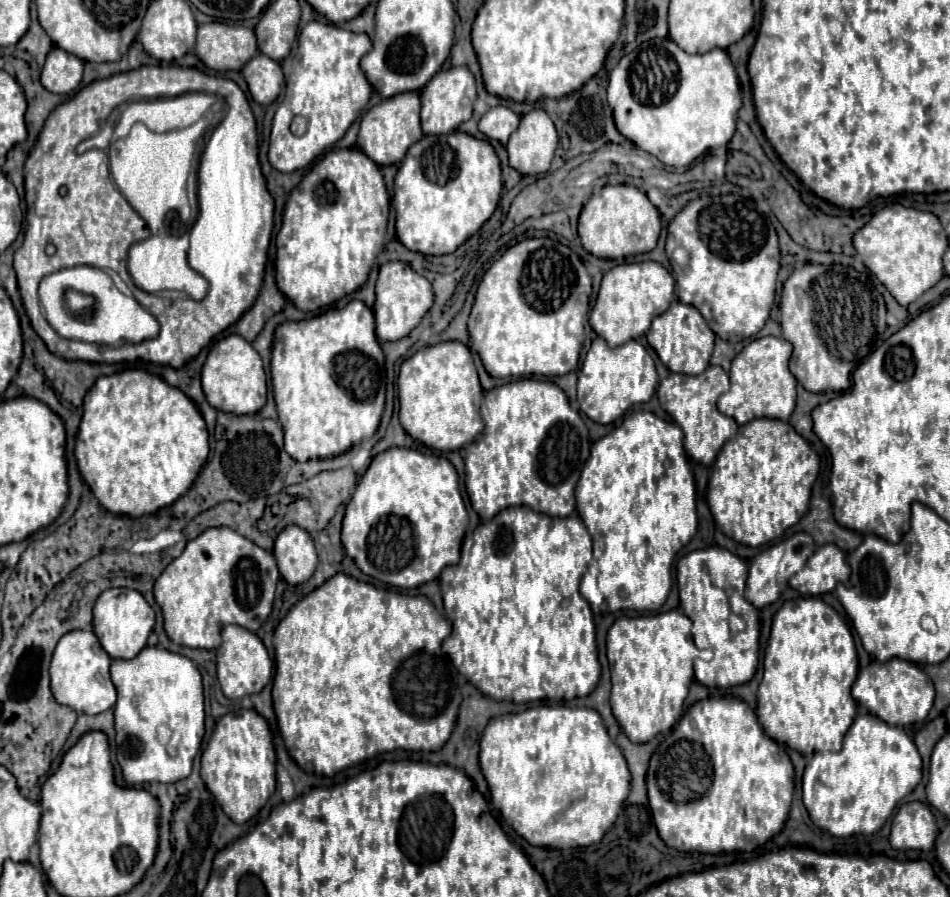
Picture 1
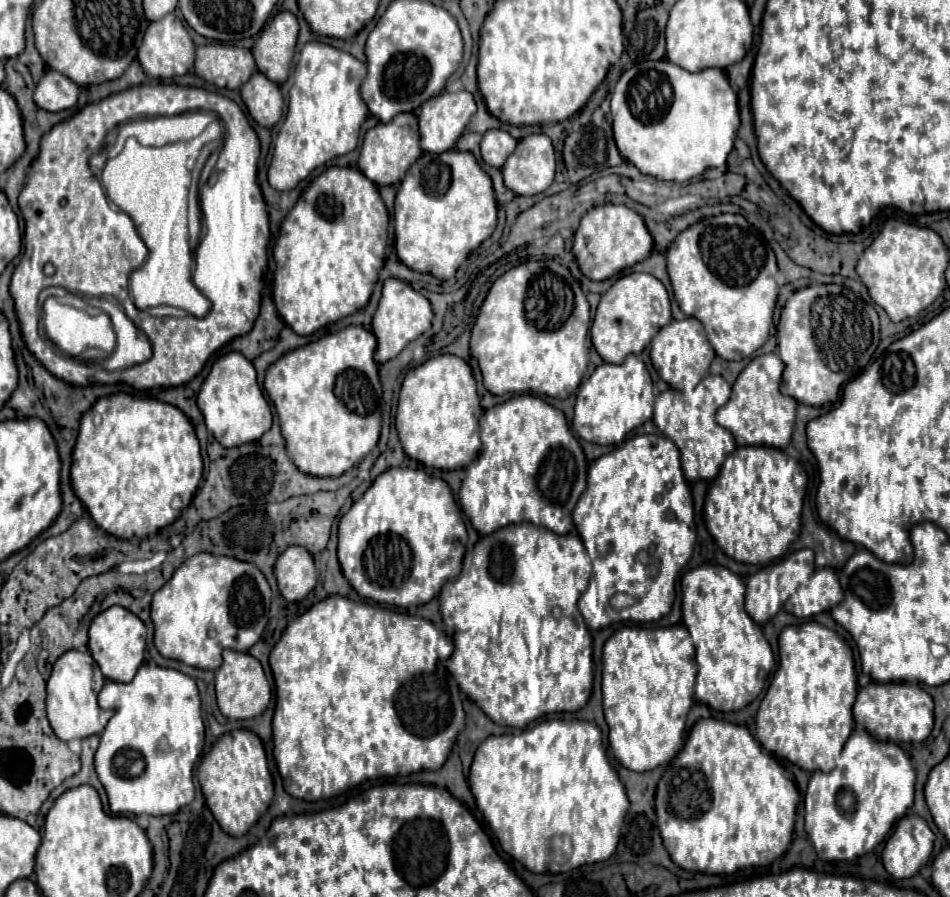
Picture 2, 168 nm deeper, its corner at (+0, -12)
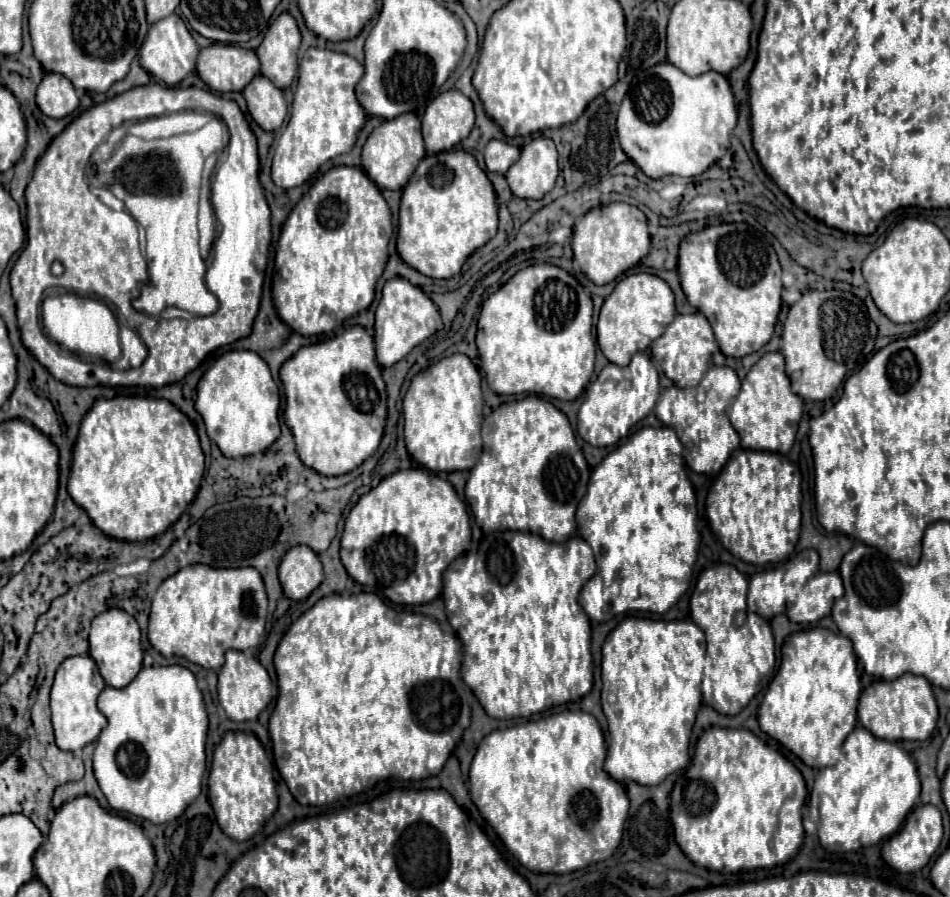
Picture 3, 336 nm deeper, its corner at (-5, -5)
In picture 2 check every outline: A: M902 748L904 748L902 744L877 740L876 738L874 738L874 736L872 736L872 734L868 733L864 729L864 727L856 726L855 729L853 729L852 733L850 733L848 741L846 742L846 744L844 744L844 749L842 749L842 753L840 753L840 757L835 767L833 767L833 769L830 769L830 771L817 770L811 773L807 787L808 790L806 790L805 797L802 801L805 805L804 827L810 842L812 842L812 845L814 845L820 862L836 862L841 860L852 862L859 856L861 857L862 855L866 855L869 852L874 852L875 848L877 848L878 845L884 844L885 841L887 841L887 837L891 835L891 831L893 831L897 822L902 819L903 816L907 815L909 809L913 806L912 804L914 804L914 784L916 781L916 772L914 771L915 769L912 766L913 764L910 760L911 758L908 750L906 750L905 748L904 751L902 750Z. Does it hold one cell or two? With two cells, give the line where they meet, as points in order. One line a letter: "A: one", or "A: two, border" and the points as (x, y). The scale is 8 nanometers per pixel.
A: one

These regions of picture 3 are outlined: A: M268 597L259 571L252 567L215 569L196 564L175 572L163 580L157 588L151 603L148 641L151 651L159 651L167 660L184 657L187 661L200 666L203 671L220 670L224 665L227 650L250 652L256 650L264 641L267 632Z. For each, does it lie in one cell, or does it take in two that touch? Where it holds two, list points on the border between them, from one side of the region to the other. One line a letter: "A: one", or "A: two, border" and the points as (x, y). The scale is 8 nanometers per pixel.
A: one

